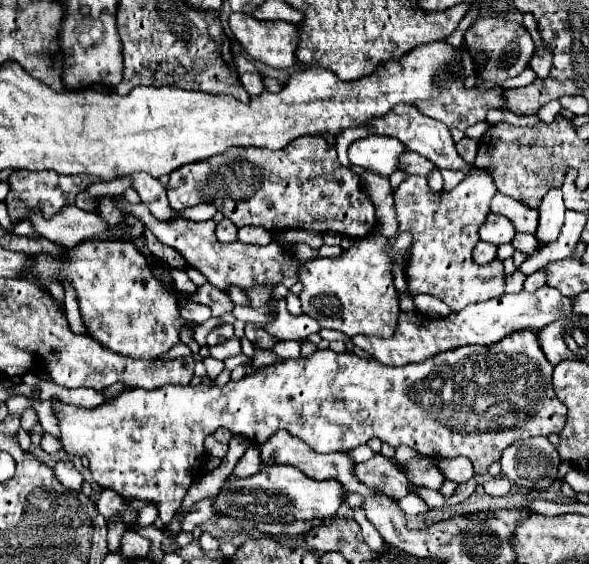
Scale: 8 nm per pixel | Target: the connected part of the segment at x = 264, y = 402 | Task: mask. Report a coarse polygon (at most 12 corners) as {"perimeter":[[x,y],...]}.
{"perimeter":[[538,333],[388,367],[284,359],[224,387],[54,407],[64,451],[168,525],[218,427],[378,437],[486,475],[560,433]]}

